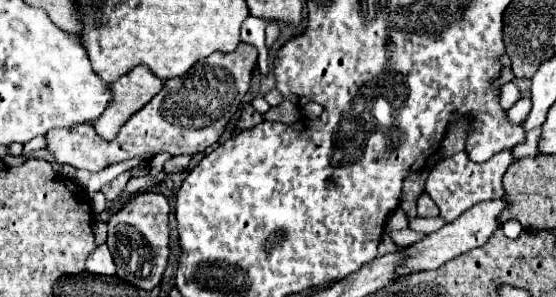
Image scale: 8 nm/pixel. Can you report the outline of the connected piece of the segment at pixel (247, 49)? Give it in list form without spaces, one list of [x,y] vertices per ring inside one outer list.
[[[248,16],[248,20],[242,24],[242,44],[236,52],[214,52],[212,56],[200,60],[200,64],[194,64],[184,76],[170,78],[164,84],[162,92],[158,92],[142,110],[138,110],[128,120],[128,124],[122,126],[120,134],[112,142],[100,138],[92,124],[80,124],[76,128],[56,128],[48,132],[48,150],[54,154],[56,162],[88,172],[98,172],[106,166],[136,156],[154,158],[160,152],[168,152],[170,156],[194,156],[198,152],[204,152],[208,146],[218,142],[224,128],[240,108],[242,98],[250,90],[256,60],[260,76],[268,76],[268,50],[264,46],[264,28],[264,20]]]

